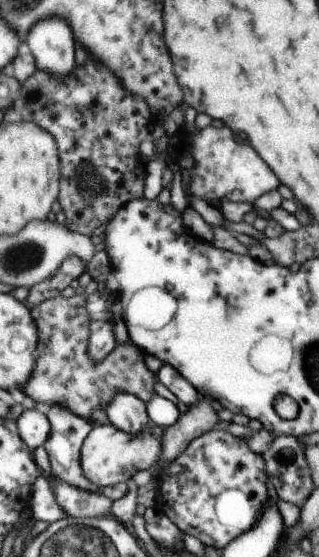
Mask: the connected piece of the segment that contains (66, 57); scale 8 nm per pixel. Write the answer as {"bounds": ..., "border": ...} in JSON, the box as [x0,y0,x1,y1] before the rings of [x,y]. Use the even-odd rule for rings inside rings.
{"bounds":[23,18,75,78],"border":[[[45,18],[45,22],[37,22],[37,28],[33,28],[23,40],[33,56],[37,70],[45,71],[57,78],[67,78],[69,74],[73,74],[75,42],[73,42],[73,32],[65,20]]]}

